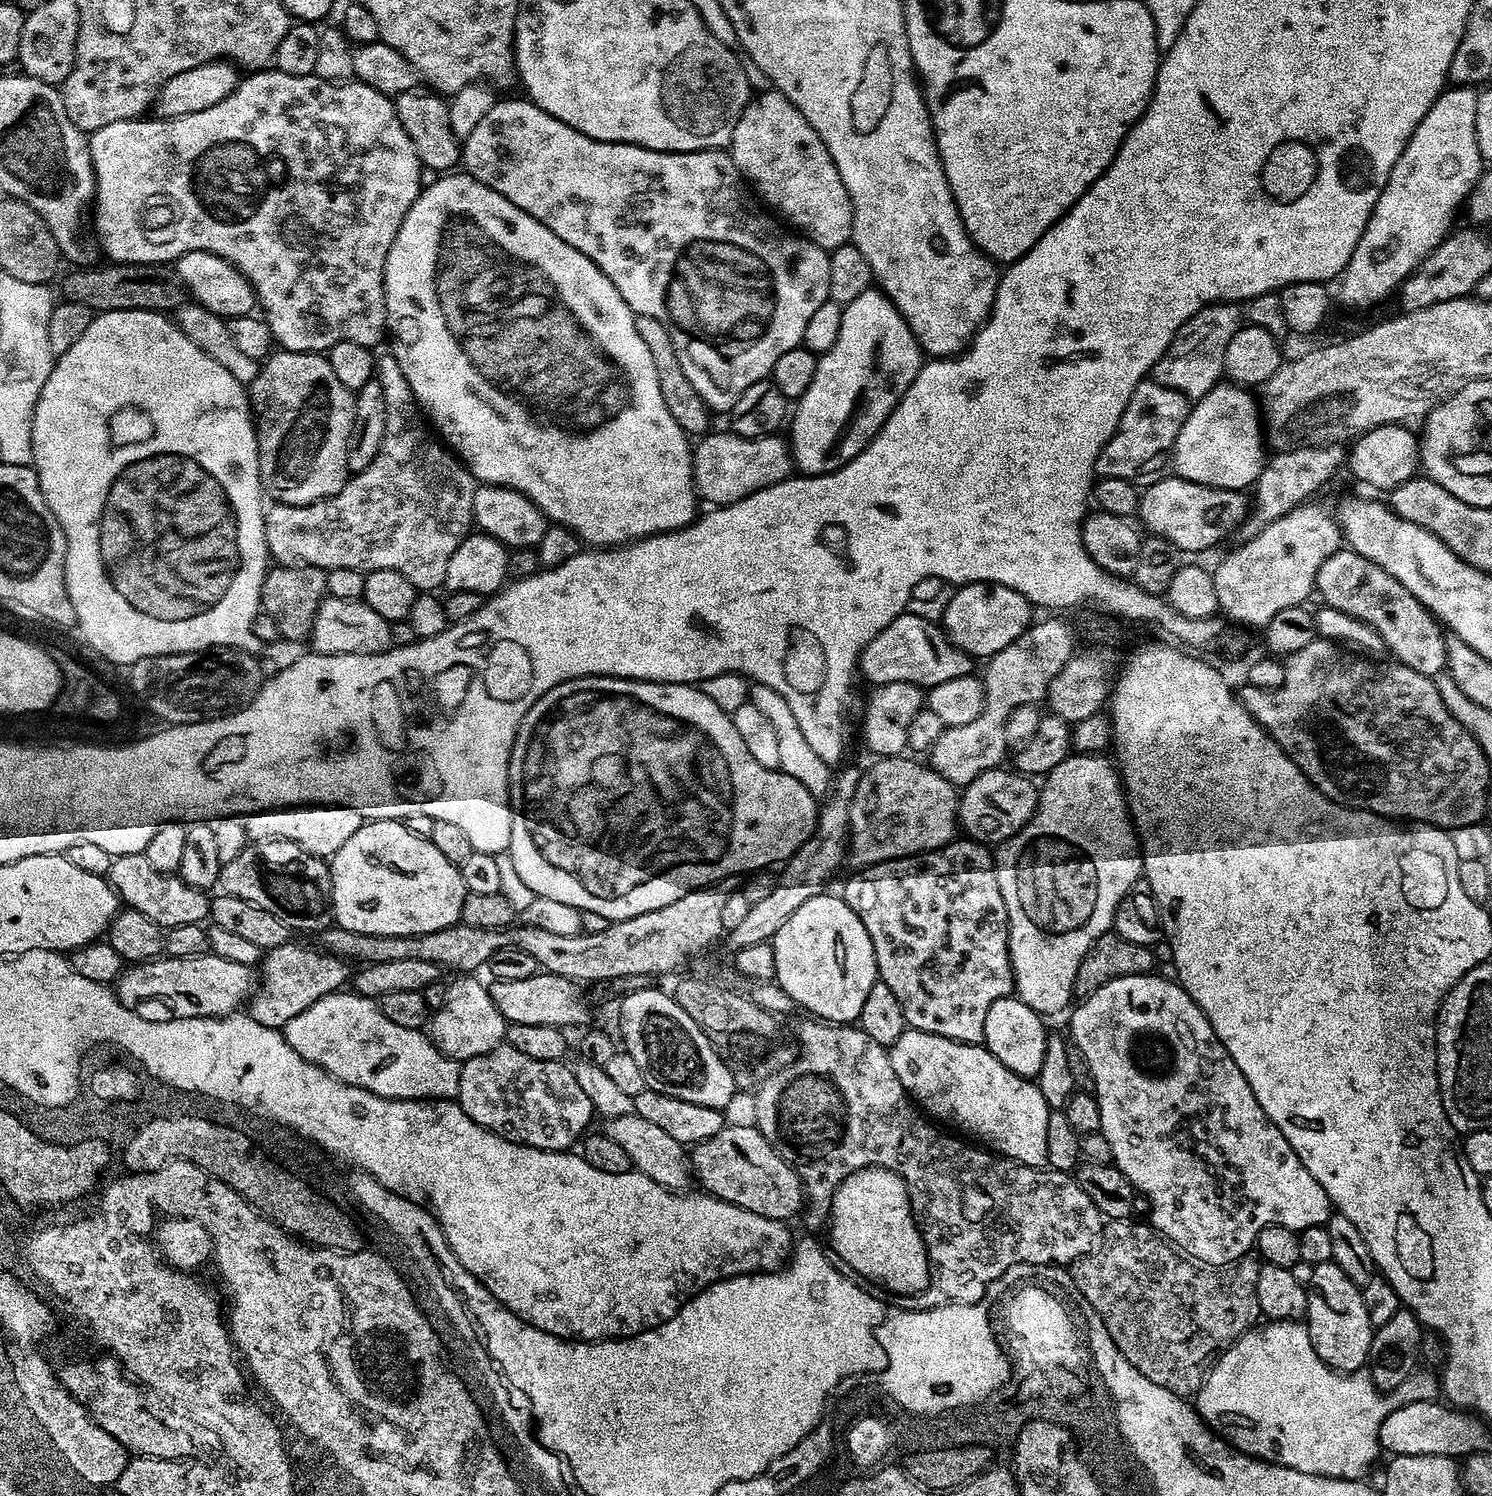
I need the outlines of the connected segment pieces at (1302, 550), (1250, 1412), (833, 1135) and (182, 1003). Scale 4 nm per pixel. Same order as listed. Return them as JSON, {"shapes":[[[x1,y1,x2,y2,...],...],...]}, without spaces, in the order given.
{"shapes":[[[1316,502,1299,504,1282,518,1267,524,1257,536,1247,537,1241,548,1234,549,1214,568,1212,577,1218,590,1219,611,1233,625,1249,624,1256,630,1263,629,1278,610,1303,605,1304,599,1313,595,1318,570,1326,558,1341,551,1342,537,1333,509,1312,503]],[[1274,1320,1263,1326,1265,1328,1256,1326,1245,1332,1236,1343,1220,1353,1194,1397,1194,1407,1204,1423,1227,1444,1233,1448,1239,1444,1252,1444,1252,1456,1260,1452,1270,1454,1270,1464,1281,1463,1290,1470,1302,1470,1302,1474,1364,1480,1372,1463,1382,1456,1380,1423,1386,1414,1403,1404,1437,1399,1438,1380,1432,1377,1435,1375,1431,1371,1417,1370,1395,1392,1385,1394,1374,1386,1372,1377,1363,1371,1345,1374,1326,1366,1322,1358,1318,1358,1303,1323]],[[804,1018,808,1020,804,1020,800,1025,796,1028,796,1036,795,1039,798,1041,800,1039,800,1044,804,1047,804,1053,797,1055,795,1059,793,1059,792,1063,788,1065,787,1068,781,1068,779,1072,773,1072,771,1076,766,1077,764,1080,759,1081,758,1087,760,1088,756,1092,756,1101,752,1104,752,1112,756,1115,756,1120,754,1119,754,1127,763,1134,766,1138,766,1142,770,1142,770,1146,774,1146,774,1150,779,1154,780,1157,783,1158,784,1161,787,1162,789,1166,794,1169,794,1171,798,1174,798,1178,802,1182,802,1186,804,1187,804,1198,806,1201,806,1207,802,1212,802,1221,804,1220,804,1224,809,1228,809,1233,816,1234,816,1231,819,1230,820,1227,822,1229,825,1227,826,1221,829,1219,829,1208,832,1205,832,1199,835,1196,836,1188,839,1187,840,1183,848,1175,852,1172,858,1171,860,1168,888,1168,892,1172,896,1172,897,1175,904,1180,905,1185,908,1188,909,1194,909,1202,912,1204,912,1210,915,1213,915,1220,917,1224,917,1230,920,1232,921,1237,924,1239,925,1246,928,1248,928,1256,929,1256,929,1285,926,1286,924,1292,919,1293,915,1297,916,1304,915,1307,917,1309,922,1308,938,1308,941,1304,973,1304,974,1302,978,1302,979,1300,984,1299,984,1295,986,1294,986,1290,990,1286,990,1282,994,1282,999,1278,1002,1274,1006,1274,1006,1270,1010,1270,1011,1268,1015,1268,1018,1264,1054,1264,1057,1266,1068,1266,1071,1265,1072,1261,1080,1259,1077,1255,1078,1252,1082,1252,1084,1249,1088,1248,1089,1245,1094,1248,1097,1247,1098,1241,1101,1239,1103,1228,1100,1226,1100,1221,1102,1221,1103,1216,1101,1216,1100,1211,1098,1210,1098,1206,1094,1206,1094,1202,1090,1202,1090,1194,1086,1194,1086,1190,1082,1190,1082,1186,1080,1185,1079,1179,1075,1175,1069,1174,1067,1172,1057,1172,1055,1170,1049,1170,1047,1167,1043,1168,1031,1168,1030,1166,1026,1166,1025,1164,1019,1164,1017,1160,1009,1160,1007,1156,1001,1156,984,1146,977,1146,975,1143,969,1142,967,1139,961,1138,959,1135,956,1136,947,1136,944,1132,939,1132,937,1125,933,1123,931,1119,927,1115,922,1114,921,1109,917,1107,915,1103,910,1102,909,1097,906,1095,904,1091,904,1087,902,1086,902,1082,898,1082,898,1074,894,1074,894,1066,890,1066,890,1058,888,1057,888,1048,883,1044,879,1044,878,1042,874,1042,874,1038,870,1038,866,1033,861,1030,858,1026,845,1026,843,1024,833,1024,831,1022,821,1022,816,1018]],[[205,954,194,958,163,958,133,964,121,971,114,984,116,997,123,1004,140,1006,143,1000,165,1000,176,1016,218,1016,239,1013,254,991,254,972,247,964,230,962,221,956]]]}

